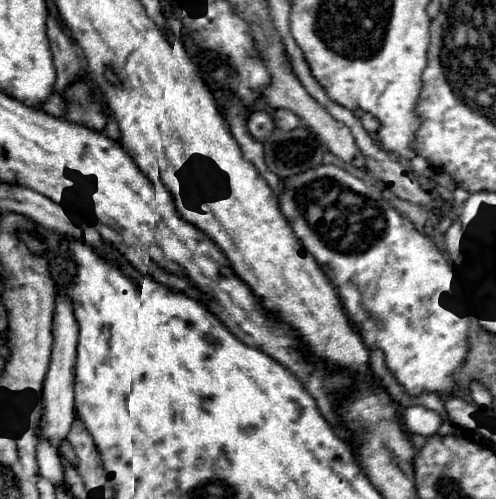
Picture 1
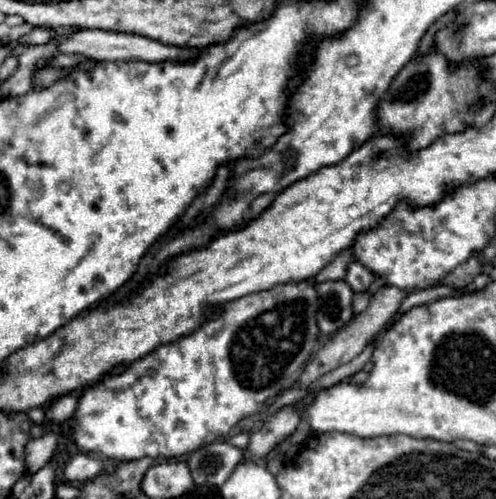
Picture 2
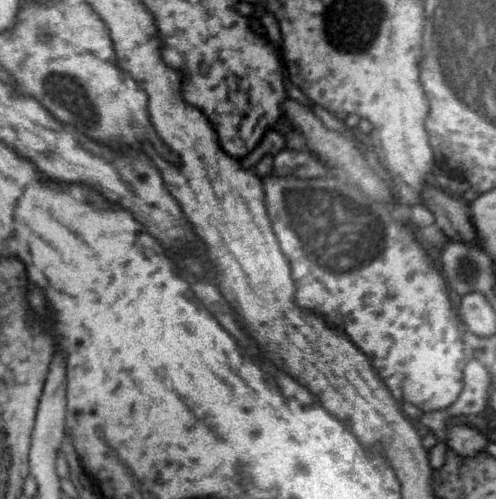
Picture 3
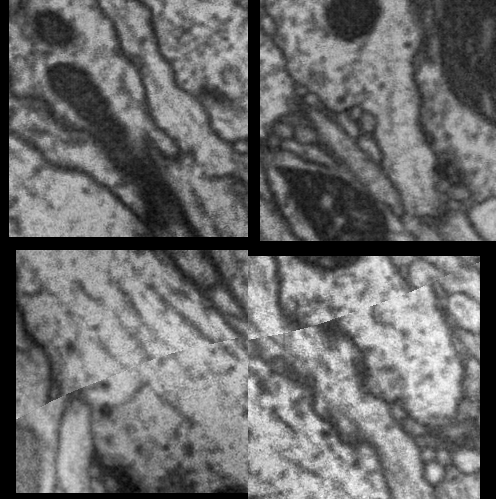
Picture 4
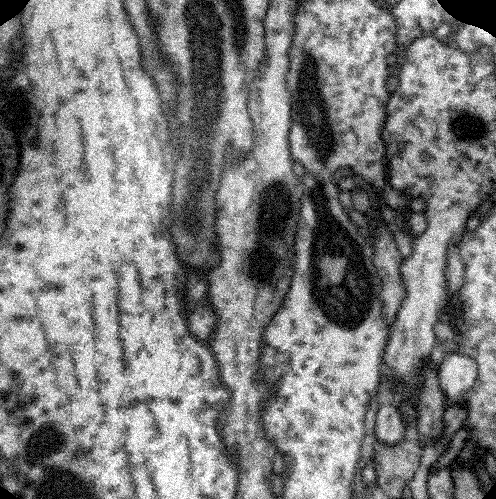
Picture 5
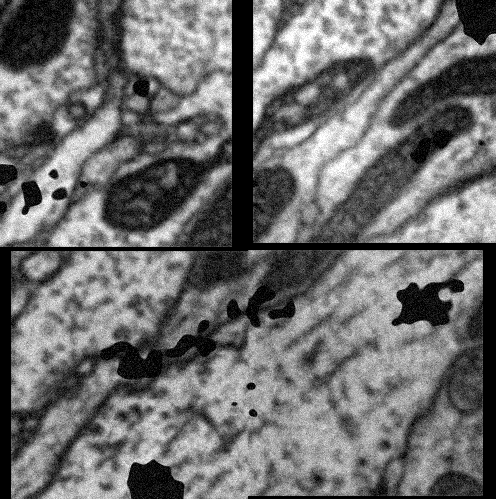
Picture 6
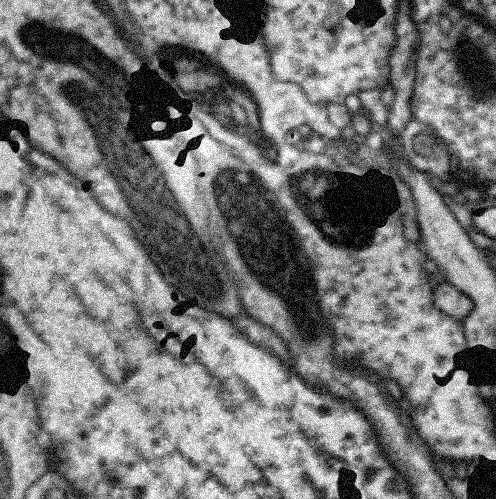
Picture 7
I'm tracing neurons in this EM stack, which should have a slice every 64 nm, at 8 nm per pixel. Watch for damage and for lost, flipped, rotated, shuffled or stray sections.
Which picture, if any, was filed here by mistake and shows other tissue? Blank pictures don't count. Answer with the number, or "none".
none

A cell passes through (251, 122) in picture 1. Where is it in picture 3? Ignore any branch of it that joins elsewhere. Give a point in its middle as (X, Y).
(272, 143)

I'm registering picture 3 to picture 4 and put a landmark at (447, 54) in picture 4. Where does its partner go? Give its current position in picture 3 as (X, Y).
(446, 59)

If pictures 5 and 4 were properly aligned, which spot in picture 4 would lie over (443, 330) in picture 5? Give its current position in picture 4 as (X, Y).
(454, 192)

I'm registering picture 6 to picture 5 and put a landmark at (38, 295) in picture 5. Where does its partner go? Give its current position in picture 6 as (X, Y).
(342, 431)

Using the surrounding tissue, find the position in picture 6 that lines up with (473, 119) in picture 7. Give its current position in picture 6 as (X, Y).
(33, 76)

